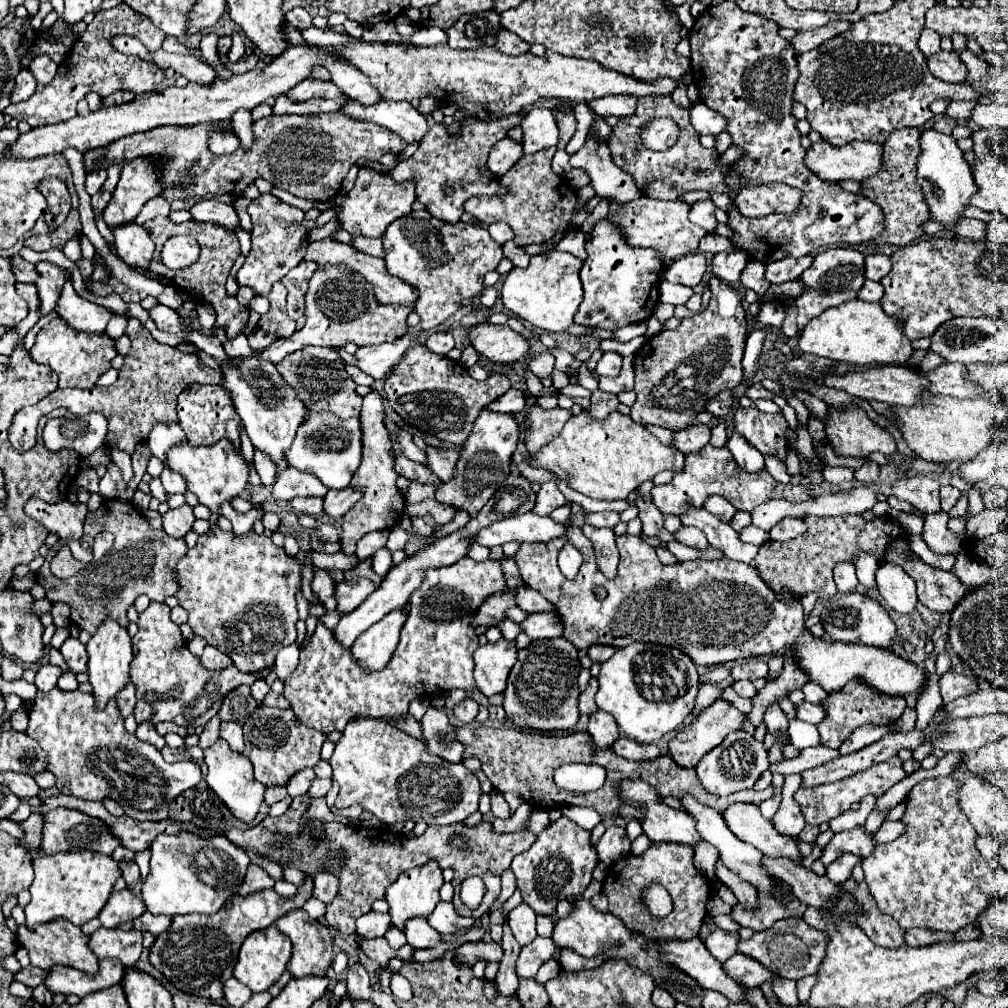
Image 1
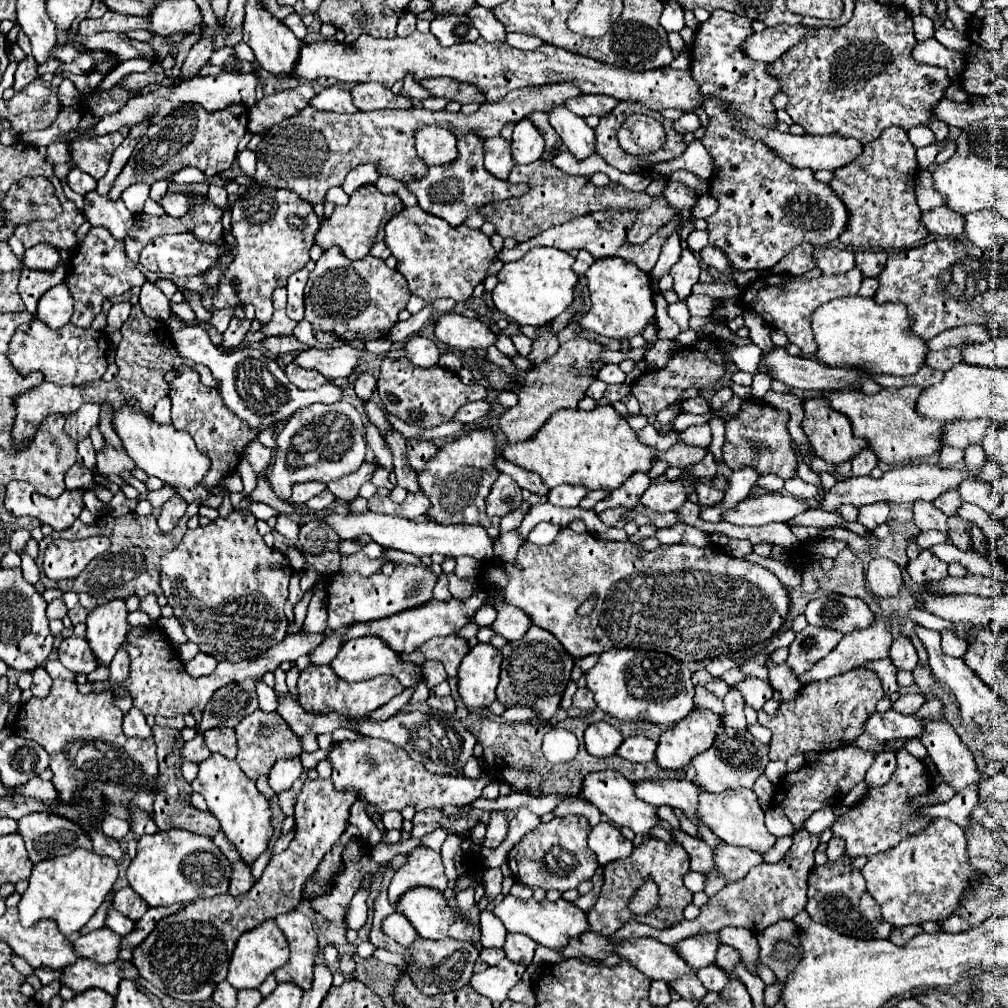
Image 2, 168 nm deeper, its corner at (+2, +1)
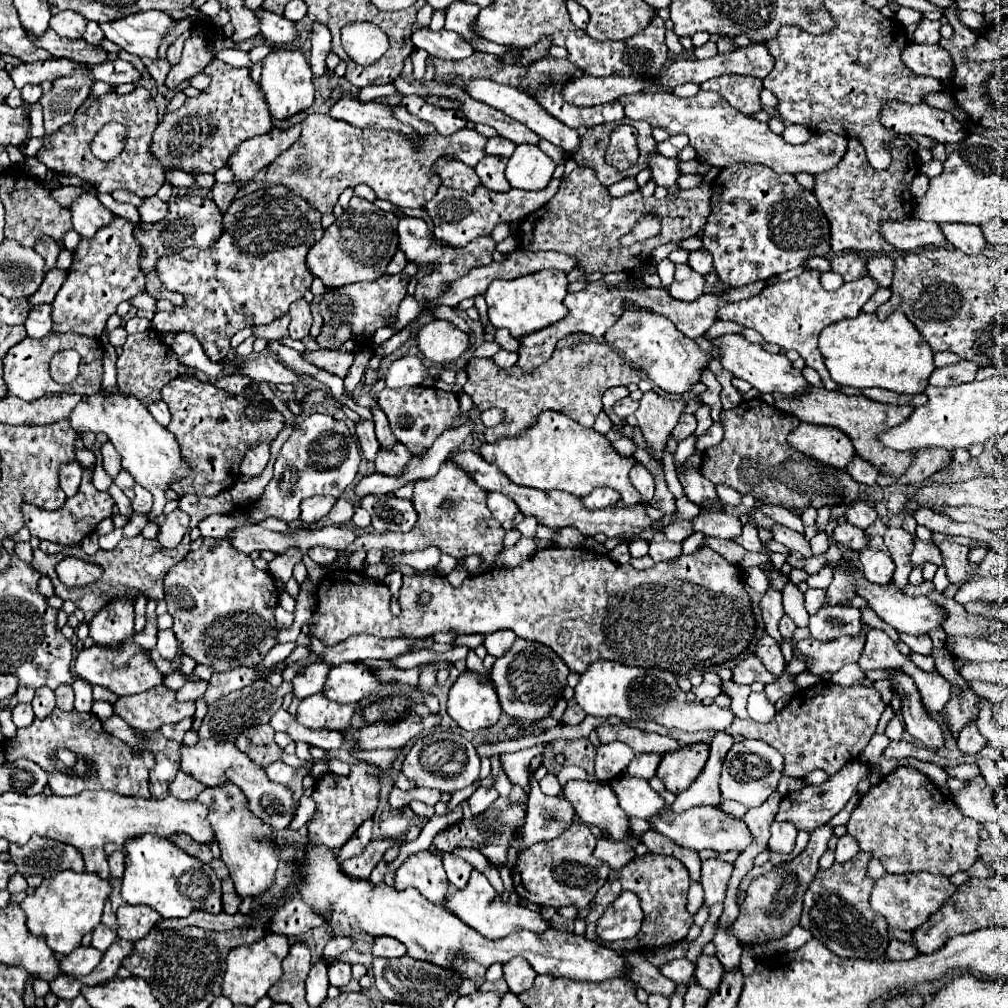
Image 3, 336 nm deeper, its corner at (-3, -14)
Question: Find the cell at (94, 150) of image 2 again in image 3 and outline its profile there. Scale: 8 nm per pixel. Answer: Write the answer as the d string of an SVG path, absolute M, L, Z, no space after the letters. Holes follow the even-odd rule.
M137 85L127 95L117 95L117 93L107 93L101 97L91 95L77 109L75 119L71 123L63 125L51 137L45 135L45 139L51 143L51 149L39 151L39 159L55 173L73 173L83 179L89 179L97 187L99 193L113 193L117 189L127 189L139 197L151 197L165 183L163 169L149 153L151 137L153 137L157 123L159 123L159 119L157 119L157 107L153 103L153 97L151 97L149 89L145 89L141 85ZM109 121L125 125L129 134L125 148L117 159L101 161L91 153L91 143L93 143L93 137L97 135L99 127L103 127Z

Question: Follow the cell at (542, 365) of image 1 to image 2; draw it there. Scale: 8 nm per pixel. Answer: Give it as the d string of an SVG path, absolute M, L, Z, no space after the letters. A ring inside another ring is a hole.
M514 334L514 336L510 336L510 340L514 342L514 346L516 346L516 350L518 350L520 356L526 356L526 354L530 352L532 340L530 340L528 336L524 336L524 334Z

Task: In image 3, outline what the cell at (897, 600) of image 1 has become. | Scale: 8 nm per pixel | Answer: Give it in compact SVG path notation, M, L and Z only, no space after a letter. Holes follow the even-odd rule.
M865 549L859 553L859 559L861 559L863 575L867 581L877 583L877 585L887 585L893 581L895 563L887 553Z

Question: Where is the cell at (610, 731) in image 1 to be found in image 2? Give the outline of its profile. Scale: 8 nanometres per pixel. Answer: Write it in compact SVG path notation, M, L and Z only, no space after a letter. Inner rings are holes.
M602 720L600 722L592 722L588 726L584 738L586 738L586 750L592 756L598 756L598 758L616 754L616 750L624 742L624 736L616 728L612 728L610 724L606 724Z

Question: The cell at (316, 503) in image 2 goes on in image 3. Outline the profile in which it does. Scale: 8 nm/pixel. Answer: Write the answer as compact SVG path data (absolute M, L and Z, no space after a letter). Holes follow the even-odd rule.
M339 497L327 517L329 517L335 525L343 525L343 523L347 523L347 521L353 517L353 513L355 513L355 511L353 511L353 501L351 501L349 497Z

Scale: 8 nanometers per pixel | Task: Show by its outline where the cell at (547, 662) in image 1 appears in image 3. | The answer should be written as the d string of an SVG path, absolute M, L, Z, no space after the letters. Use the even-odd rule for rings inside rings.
M517 639L513 647L495 661L489 675L495 681L501 709L511 719L537 721L537 719L545 719L551 713L551 709L557 705L563 689L567 687L569 673L571 671L565 667L565 661L547 645L541 645L537 641Z

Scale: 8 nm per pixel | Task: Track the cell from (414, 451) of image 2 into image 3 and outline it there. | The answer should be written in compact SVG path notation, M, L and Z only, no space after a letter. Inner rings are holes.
M395 443L393 449L381 449L377 459L375 459L375 467L379 473L385 475L401 475L407 469L407 463L413 459L411 451L407 451L407 447L403 447L403 443Z

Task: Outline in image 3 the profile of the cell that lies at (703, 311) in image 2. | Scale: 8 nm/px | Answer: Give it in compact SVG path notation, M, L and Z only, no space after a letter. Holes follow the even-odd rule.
M717 319L705 335L709 335L711 339L715 339L715 337L719 337L719 335L727 335L727 333L741 333L741 331L743 331L743 327L741 327L739 323Z

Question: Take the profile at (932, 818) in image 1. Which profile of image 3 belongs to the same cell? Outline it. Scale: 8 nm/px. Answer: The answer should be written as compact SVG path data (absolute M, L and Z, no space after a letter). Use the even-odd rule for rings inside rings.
M885 873L881 879L875 881L875 887L871 891L869 903L877 915L881 915L891 929L903 929L903 931L915 931L921 927L927 917L931 917L947 899L957 891L957 885L949 881L949 877L943 875L929 875L929 873L903 873L903 875L891 875Z

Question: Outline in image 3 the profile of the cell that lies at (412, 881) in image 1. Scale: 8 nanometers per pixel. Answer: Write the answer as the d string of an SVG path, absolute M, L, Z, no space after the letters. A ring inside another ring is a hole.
M419 851L411 855L397 869L395 887L397 891L403 891L405 887L415 887L423 897L441 905L443 899L447 899L447 889L449 889L441 857L429 851Z

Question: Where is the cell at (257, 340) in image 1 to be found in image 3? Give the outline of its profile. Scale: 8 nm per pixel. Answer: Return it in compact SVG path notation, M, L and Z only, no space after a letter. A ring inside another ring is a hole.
M303 351L303 359L317 365L319 369L325 369L337 377L345 377L351 363L353 363L353 353L343 353L343 351Z

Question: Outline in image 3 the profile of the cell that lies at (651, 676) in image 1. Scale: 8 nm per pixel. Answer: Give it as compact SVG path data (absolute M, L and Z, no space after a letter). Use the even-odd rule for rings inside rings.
M595 661L591 663L591 667L581 675L579 685L575 687L575 701L579 703L579 707L589 713L589 715L597 715L597 717L619 717L623 721L631 721L631 719L651 719L667 729L677 729L677 731L687 731L687 733L699 733L699 731L723 731L731 725L731 721L735 719L731 709L721 709L717 705L701 705L701 703L689 703L685 699L685 691L679 687L677 683L677 675L673 675L671 671L661 671L661 669L637 669L637 667L627 667L615 661Z

